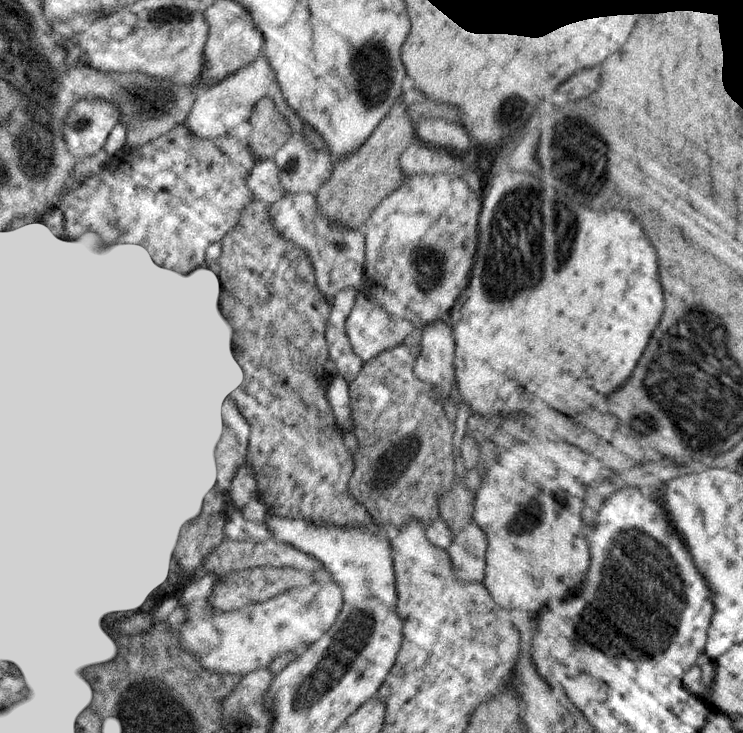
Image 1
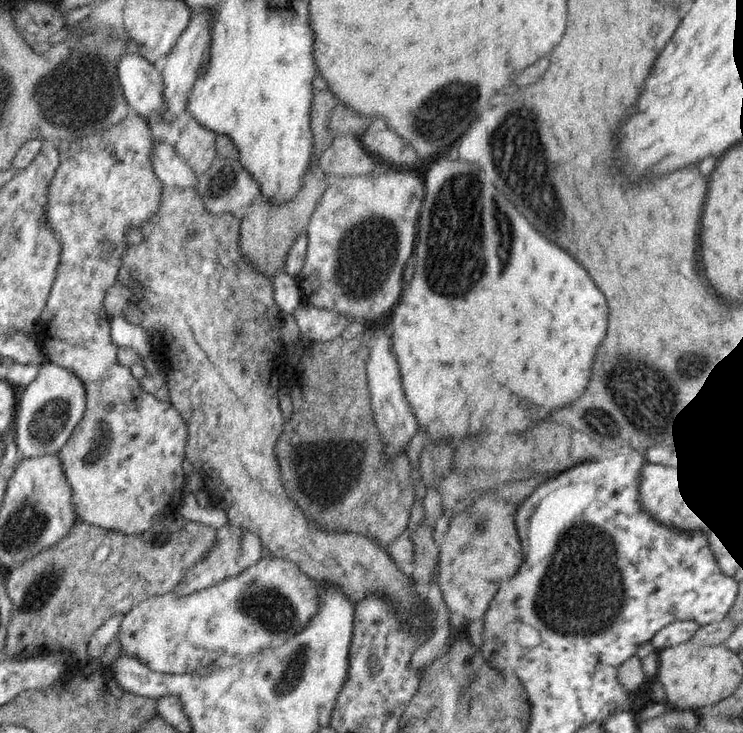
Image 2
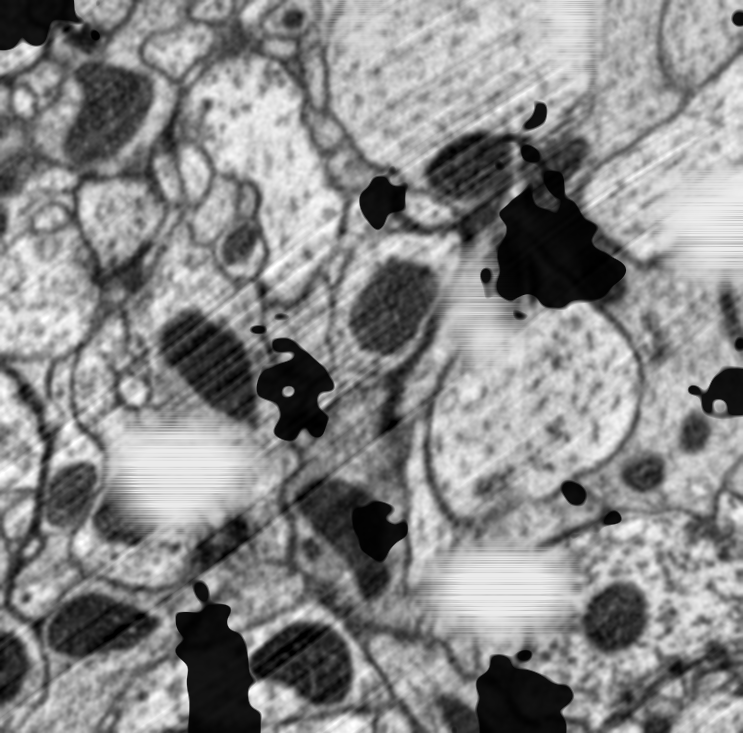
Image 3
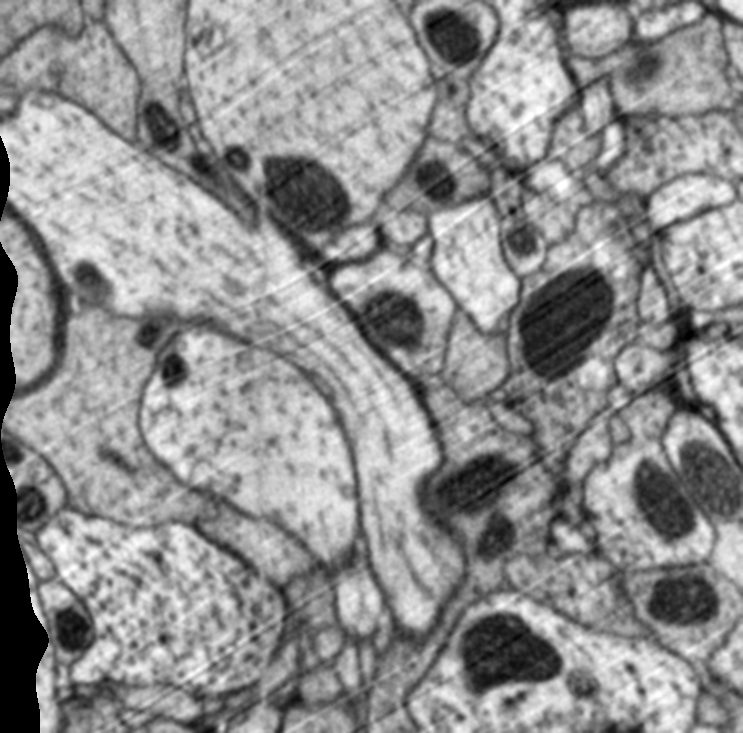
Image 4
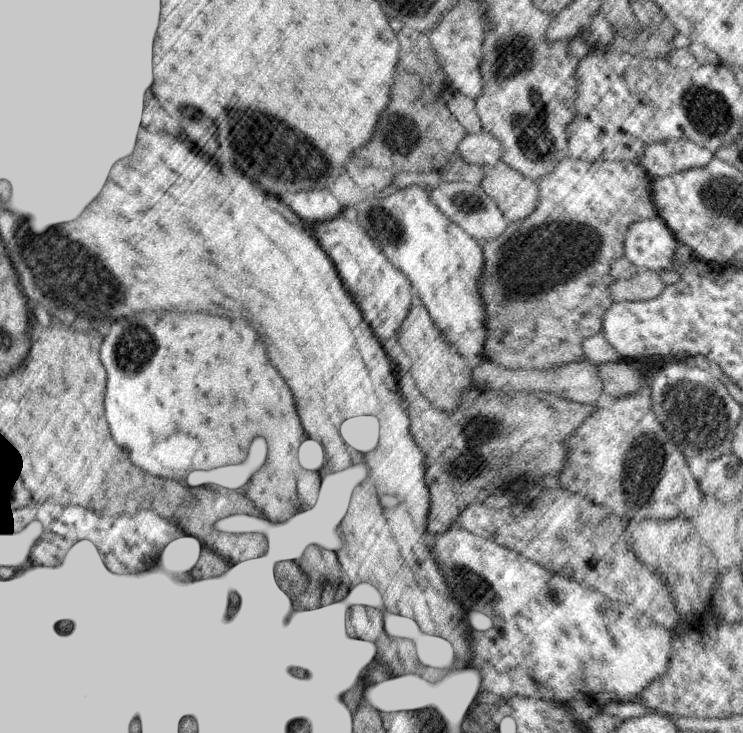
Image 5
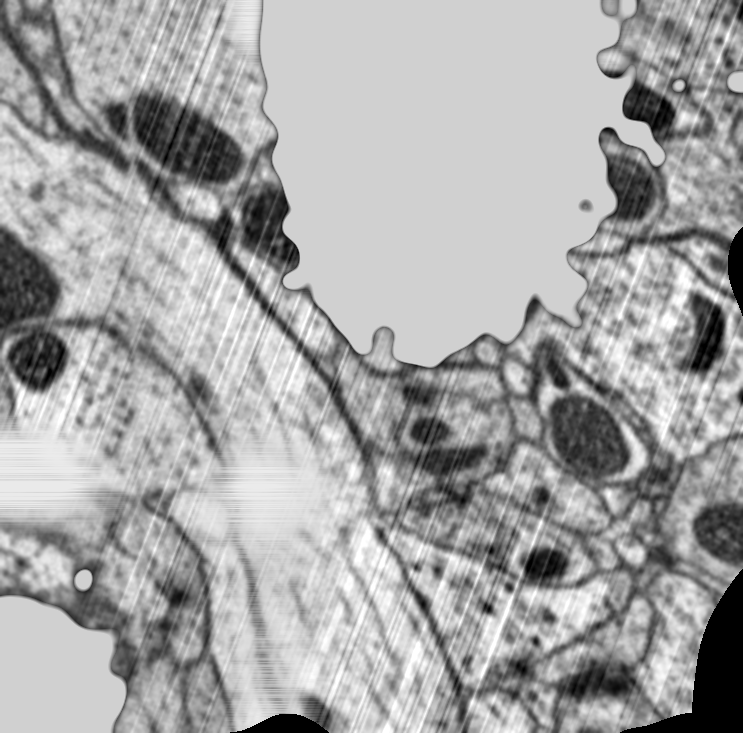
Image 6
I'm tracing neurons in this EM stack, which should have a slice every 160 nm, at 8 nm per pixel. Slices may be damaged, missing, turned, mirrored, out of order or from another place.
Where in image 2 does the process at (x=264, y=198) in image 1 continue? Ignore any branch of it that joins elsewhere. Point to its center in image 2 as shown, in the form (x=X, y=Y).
(x=165, y=165)

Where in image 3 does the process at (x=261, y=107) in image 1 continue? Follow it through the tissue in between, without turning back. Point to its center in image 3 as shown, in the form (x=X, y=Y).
(x=220, y=204)

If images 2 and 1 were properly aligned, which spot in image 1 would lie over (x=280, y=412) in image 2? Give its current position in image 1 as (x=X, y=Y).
(x=336, y=421)

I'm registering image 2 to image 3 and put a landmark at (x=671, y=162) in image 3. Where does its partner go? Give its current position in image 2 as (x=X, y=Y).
(x=636, y=123)

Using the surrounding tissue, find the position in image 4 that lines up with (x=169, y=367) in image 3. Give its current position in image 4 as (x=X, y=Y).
(x=599, y=341)

